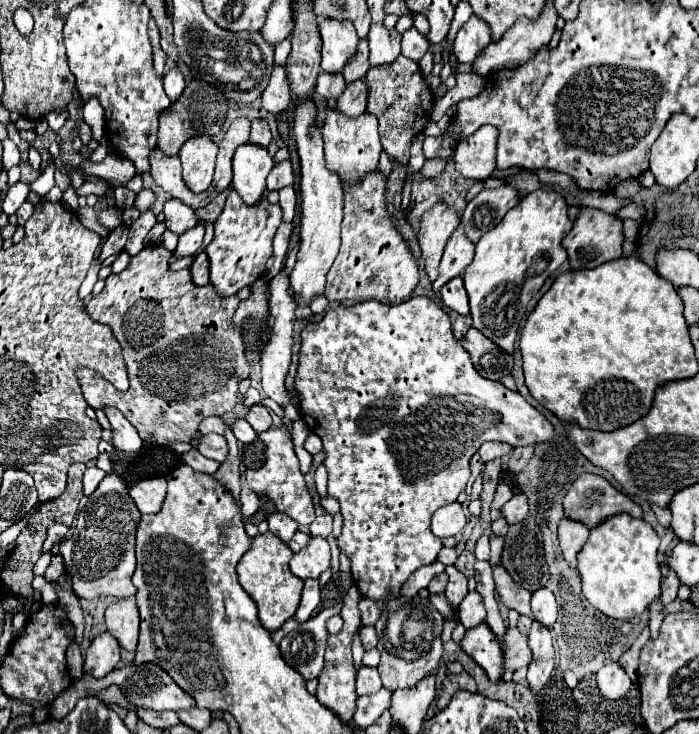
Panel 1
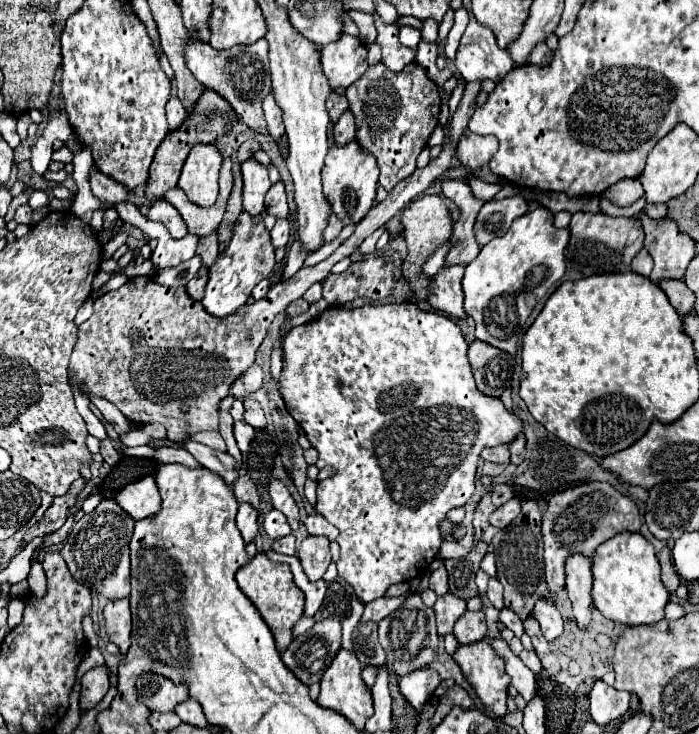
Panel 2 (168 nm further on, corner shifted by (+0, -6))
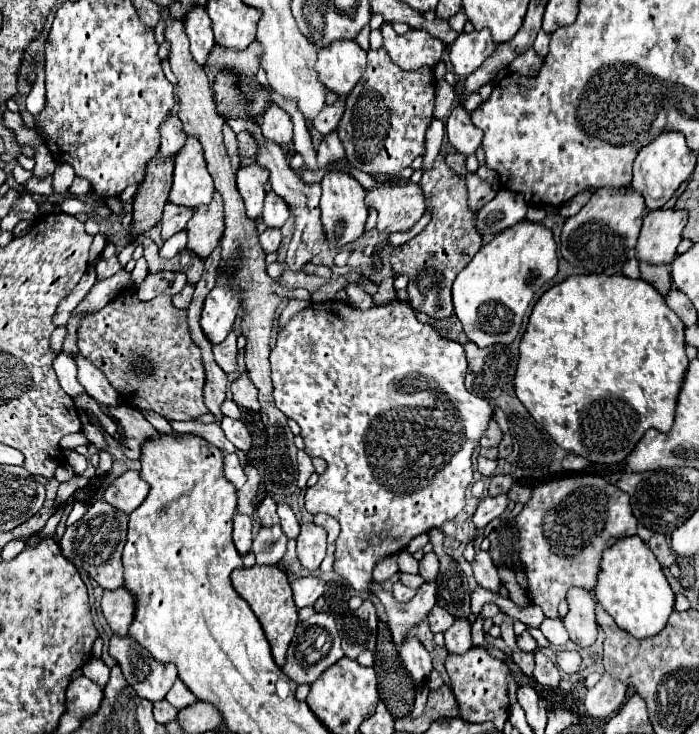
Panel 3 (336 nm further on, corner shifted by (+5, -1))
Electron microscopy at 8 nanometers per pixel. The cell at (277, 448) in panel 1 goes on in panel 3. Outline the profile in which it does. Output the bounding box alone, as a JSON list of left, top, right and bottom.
[278,503,300,539]

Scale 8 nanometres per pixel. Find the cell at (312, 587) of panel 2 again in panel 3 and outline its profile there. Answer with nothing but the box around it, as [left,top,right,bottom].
[290,575,324,607]

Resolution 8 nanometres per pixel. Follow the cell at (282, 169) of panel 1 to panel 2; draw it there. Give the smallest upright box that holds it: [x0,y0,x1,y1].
[265,182,289,218]

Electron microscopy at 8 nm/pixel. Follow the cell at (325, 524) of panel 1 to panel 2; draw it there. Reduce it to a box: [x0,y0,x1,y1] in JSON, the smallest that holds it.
[305,514,339,540]

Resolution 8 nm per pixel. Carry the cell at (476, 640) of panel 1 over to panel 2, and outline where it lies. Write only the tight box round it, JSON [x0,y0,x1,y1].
[453,638,509,716]

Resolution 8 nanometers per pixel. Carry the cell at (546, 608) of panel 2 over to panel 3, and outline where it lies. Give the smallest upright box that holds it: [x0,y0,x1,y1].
[540,619,570,647]

